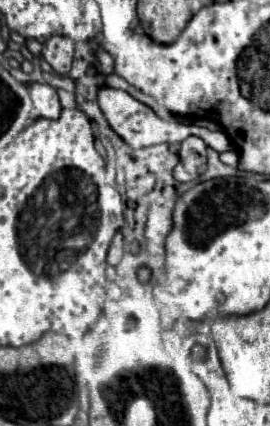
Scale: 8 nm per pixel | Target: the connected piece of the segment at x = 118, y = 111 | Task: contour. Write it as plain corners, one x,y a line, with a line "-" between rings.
102,85
102,87
98,89
98,105
100,105
104,117
108,119
110,127
112,127
128,145
132,145
134,149
164,143
164,135
166,135
166,143
180,143
180,141
184,141
188,135
198,135
198,137
202,137
210,147
214,147
218,153
224,153
224,151
234,149
234,145
232,145
232,141
226,137
226,133
212,133
212,131
202,129
202,127
196,127
196,125
180,125
180,123
174,123
174,121
164,121
164,119
160,119
150,107
146,107
144,103
140,103
138,99
130,97
126,91
120,91
120,89
112,89
112,87

